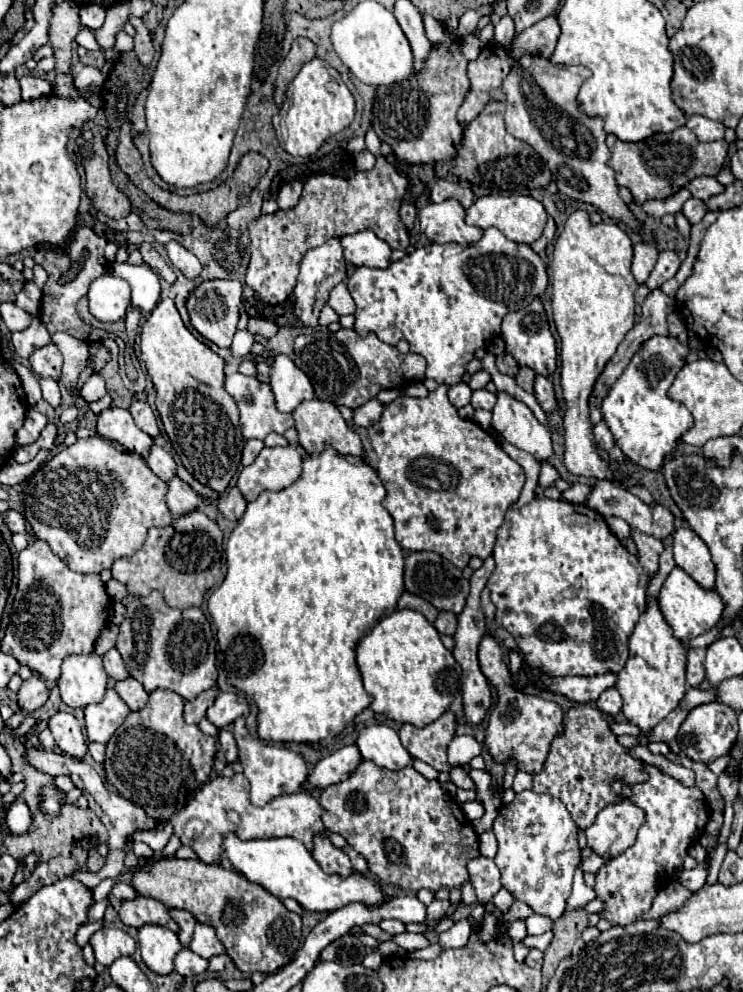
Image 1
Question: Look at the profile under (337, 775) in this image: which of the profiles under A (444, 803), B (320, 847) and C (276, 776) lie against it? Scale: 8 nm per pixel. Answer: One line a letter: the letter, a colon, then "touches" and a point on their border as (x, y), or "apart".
A: touches (344, 780)
B: apart
C: touches (307, 776)

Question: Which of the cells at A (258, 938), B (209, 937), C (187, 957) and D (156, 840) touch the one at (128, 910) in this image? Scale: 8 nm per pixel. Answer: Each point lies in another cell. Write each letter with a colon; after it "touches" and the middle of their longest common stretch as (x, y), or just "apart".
A: touches (154, 898)
B: apart
C: apart
D: apart

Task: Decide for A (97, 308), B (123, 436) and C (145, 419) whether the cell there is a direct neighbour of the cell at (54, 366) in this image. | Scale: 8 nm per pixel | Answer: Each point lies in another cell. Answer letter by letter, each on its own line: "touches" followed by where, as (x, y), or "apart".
A: apart
B: apart
C: apart

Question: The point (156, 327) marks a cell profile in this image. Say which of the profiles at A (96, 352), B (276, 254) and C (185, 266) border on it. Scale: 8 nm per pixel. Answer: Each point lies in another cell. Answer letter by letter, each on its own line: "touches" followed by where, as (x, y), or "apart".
A: apart
B: apart
C: apart

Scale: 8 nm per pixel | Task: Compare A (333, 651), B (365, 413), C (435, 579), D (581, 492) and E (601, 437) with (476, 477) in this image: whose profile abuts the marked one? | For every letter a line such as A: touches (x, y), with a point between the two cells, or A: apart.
A: touches (389, 512)
B: touches (379, 419)
C: touches (439, 554)
D: apart
E: apart

